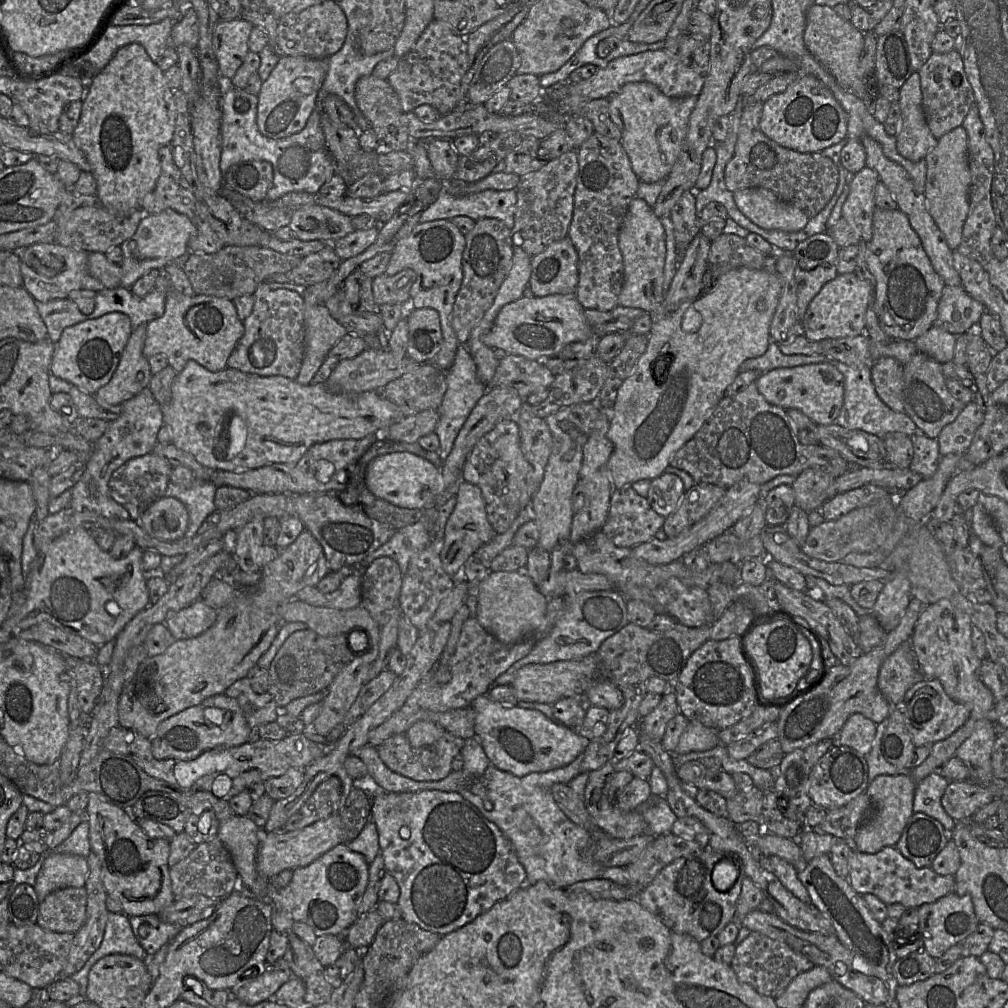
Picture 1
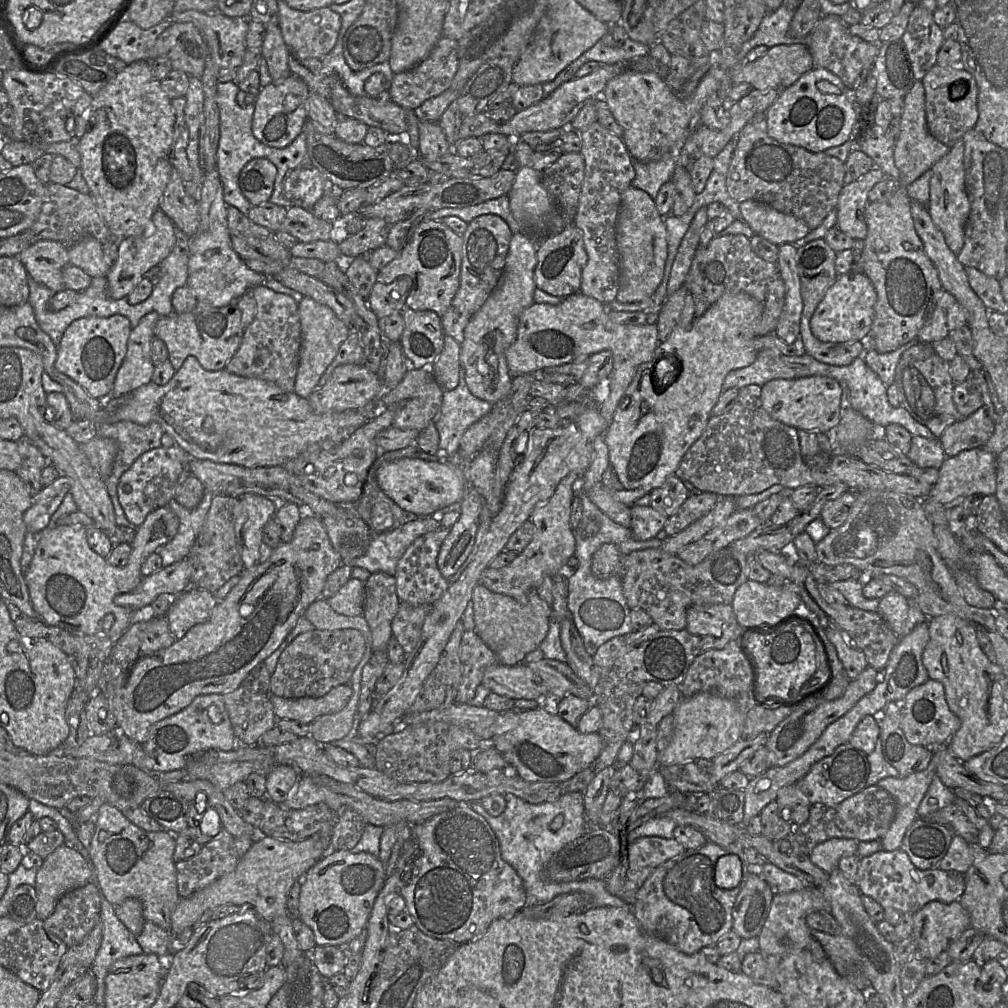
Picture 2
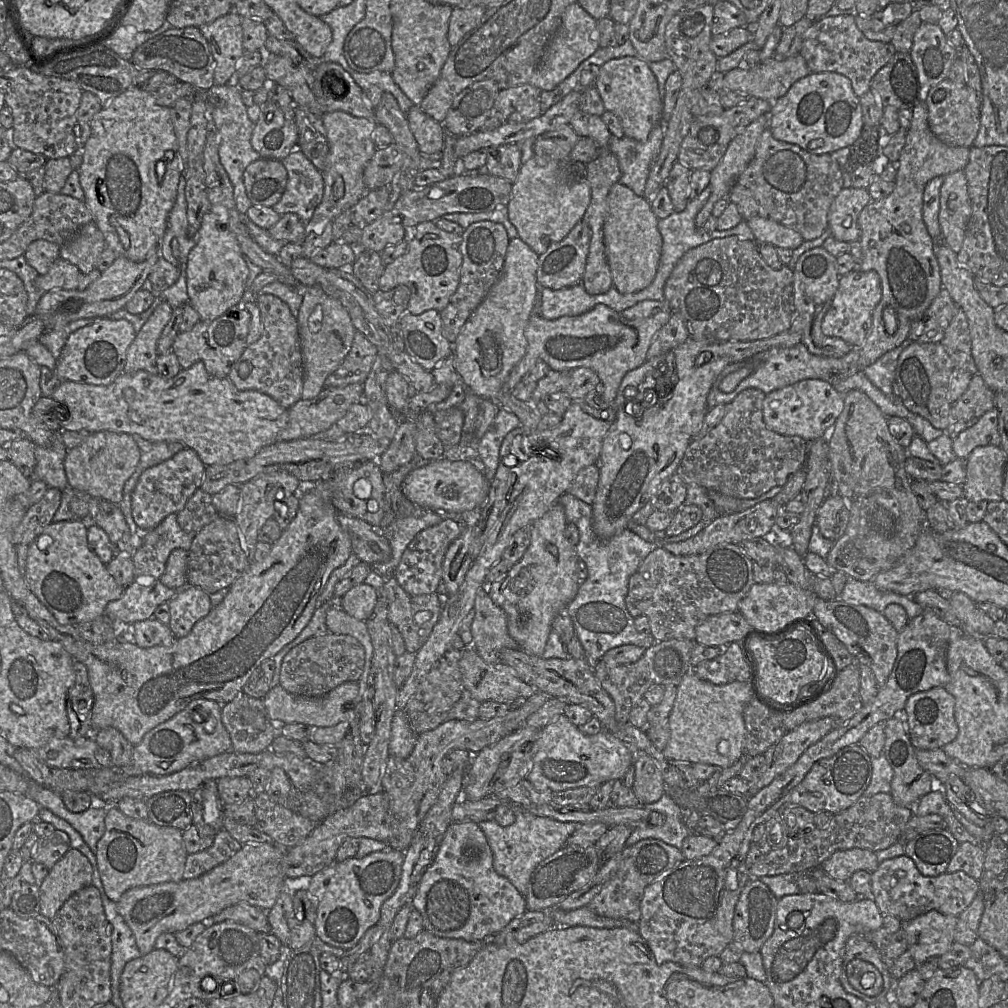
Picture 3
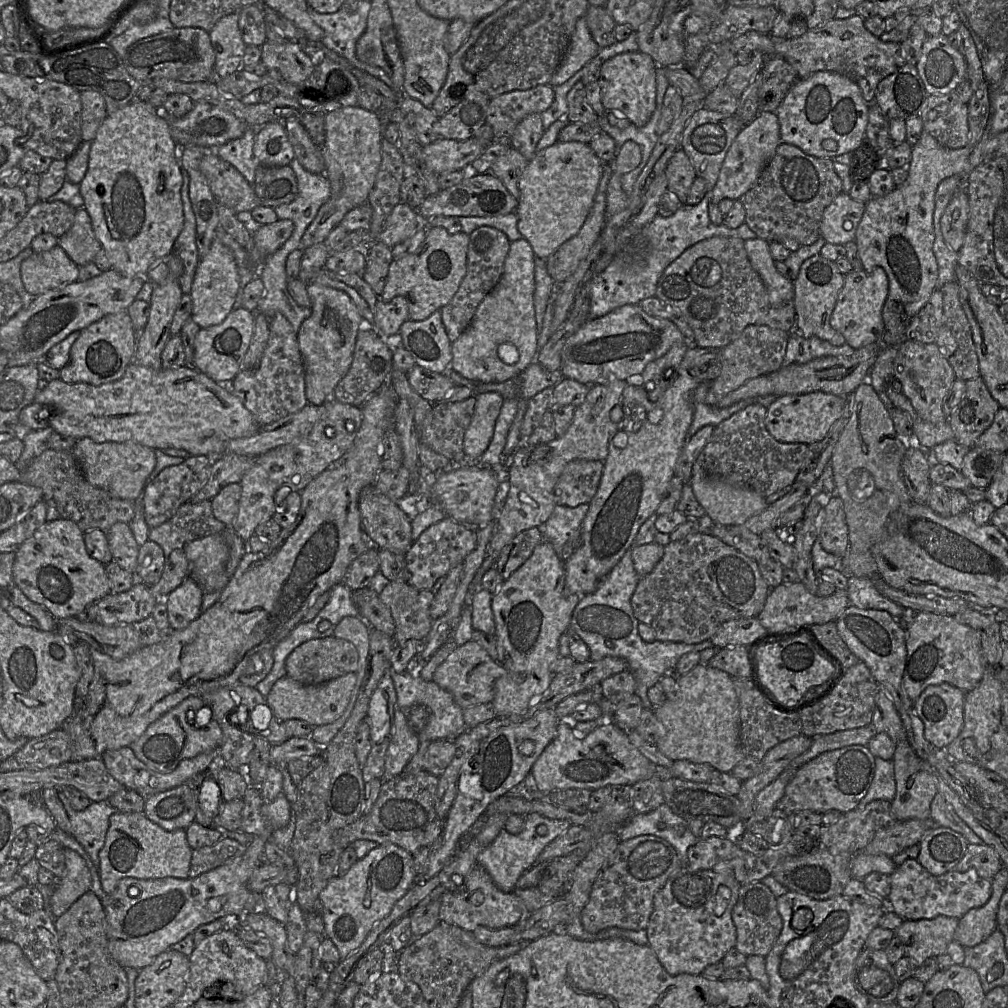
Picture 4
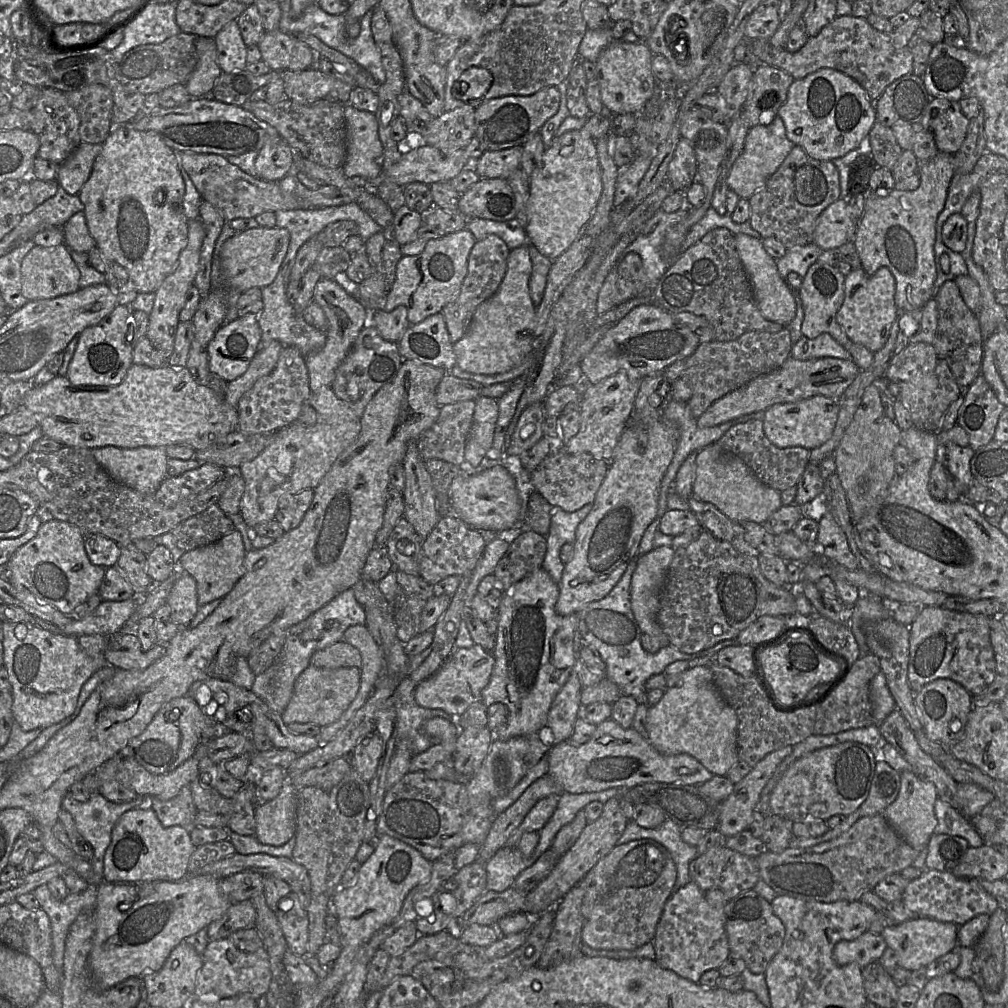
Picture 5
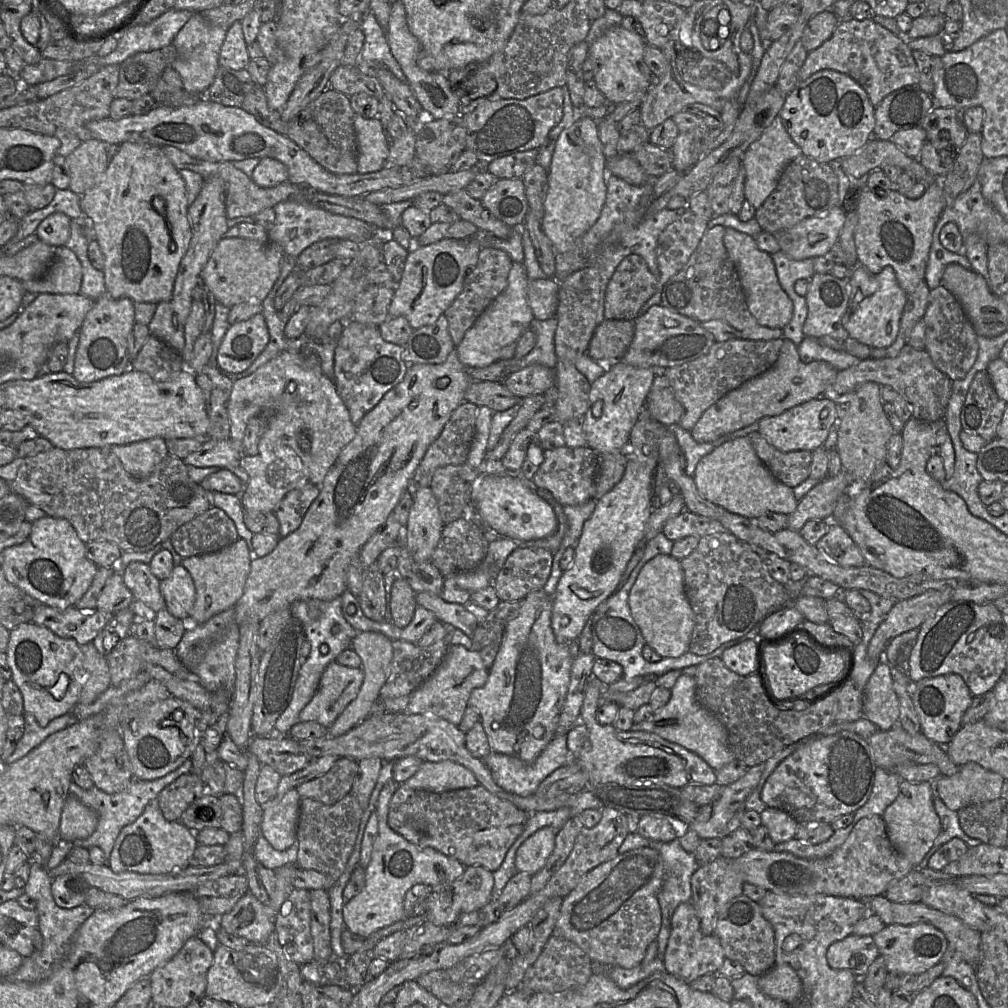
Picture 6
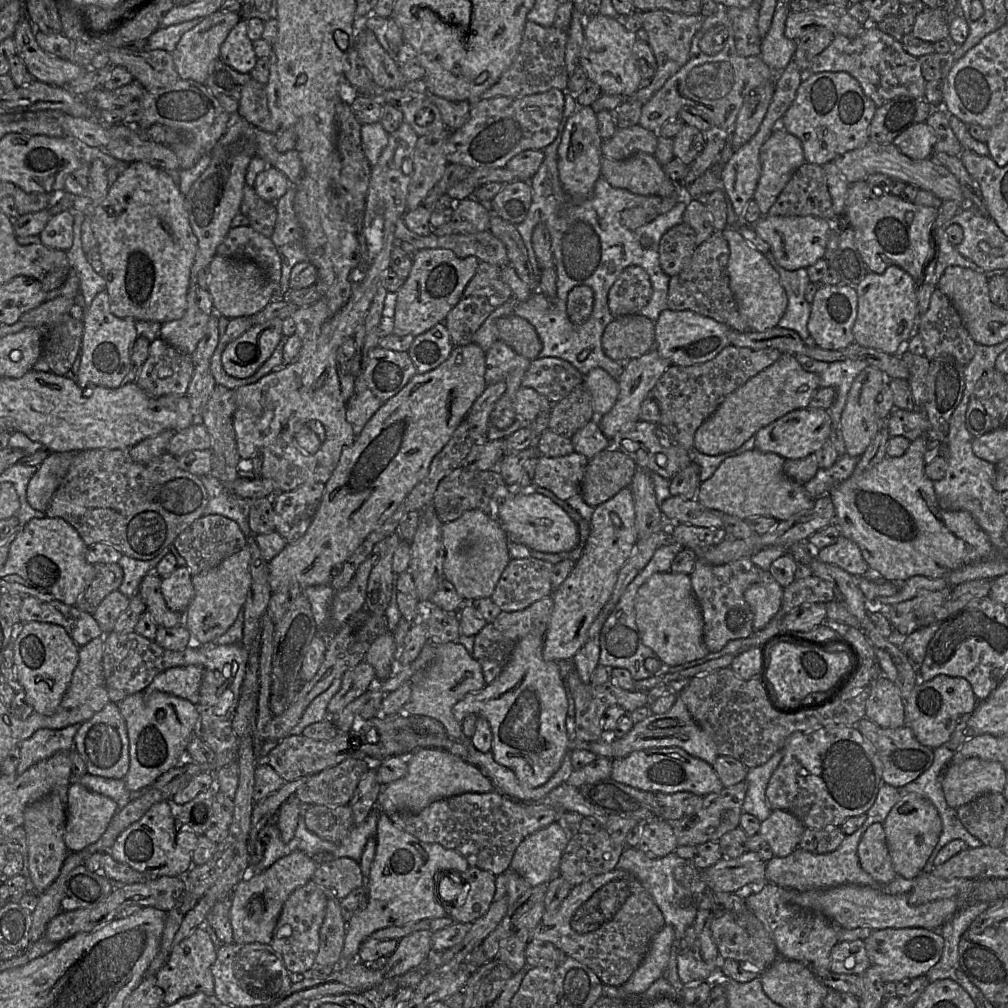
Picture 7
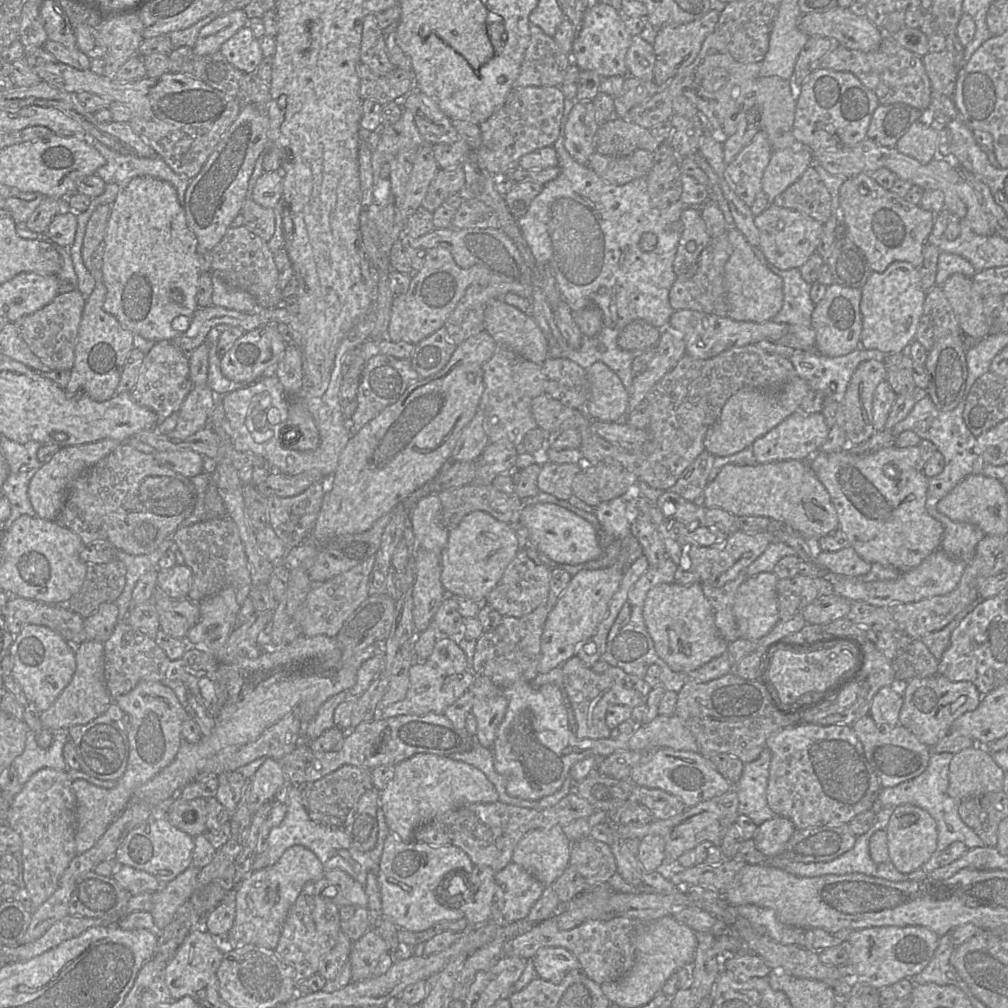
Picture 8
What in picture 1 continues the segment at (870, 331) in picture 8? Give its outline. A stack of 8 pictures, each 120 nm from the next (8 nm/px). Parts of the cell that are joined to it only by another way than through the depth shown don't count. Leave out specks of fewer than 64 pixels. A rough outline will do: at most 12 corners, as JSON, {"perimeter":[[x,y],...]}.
{"perimeter":[[838,274],[810,302],[815,342],[865,334],[874,288]]}

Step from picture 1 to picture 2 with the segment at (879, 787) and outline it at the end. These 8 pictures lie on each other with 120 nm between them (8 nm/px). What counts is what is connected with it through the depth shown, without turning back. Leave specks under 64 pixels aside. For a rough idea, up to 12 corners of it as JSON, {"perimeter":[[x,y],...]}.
{"perimeter":[[939,753],[926,769],[877,785],[896,800],[896,816],[880,839],[901,849],[906,831],[936,776]]}

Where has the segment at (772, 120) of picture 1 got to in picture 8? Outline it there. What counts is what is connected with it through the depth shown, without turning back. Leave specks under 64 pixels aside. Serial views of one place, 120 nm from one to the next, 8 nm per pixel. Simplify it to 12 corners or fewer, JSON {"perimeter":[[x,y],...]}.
{"perimeter":[[851,72],[800,85],[793,135],[814,152],[865,140],[877,96]]}

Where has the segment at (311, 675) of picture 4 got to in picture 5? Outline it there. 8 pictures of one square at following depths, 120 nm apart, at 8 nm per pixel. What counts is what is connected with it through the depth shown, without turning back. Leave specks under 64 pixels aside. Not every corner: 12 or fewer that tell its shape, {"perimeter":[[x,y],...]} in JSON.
{"perimeter":[[340,641],[316,651],[310,665],[361,669],[355,647]]}

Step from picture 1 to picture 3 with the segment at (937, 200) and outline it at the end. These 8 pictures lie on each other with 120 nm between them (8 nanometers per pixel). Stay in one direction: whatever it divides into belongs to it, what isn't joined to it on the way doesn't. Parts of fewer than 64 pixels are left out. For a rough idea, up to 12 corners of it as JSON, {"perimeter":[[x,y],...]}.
{"perimeter":[[964,170],[947,174],[938,220],[943,242],[962,248],[971,213]]}

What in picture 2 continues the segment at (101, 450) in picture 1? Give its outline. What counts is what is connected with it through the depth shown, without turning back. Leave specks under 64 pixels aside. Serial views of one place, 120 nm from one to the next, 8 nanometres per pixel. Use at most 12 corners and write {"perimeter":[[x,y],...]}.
{"perimeter":[[157,422],[100,423],[118,452],[105,486],[118,526],[132,526],[118,499],[119,479],[140,455],[162,447]]}

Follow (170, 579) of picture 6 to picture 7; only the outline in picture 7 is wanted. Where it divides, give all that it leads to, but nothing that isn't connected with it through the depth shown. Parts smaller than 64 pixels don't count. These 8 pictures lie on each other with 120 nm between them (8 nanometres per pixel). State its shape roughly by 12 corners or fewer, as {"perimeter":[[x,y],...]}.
{"perimeter":[[187,566],[161,579],[169,609],[184,612],[194,596]]}

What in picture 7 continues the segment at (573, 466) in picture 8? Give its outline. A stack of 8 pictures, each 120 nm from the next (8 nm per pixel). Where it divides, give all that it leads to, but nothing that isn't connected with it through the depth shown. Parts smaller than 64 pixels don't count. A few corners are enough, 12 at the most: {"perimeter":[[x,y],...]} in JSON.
{"perimeter":[[540,456],[534,486],[567,501],[580,494],[590,459]]}

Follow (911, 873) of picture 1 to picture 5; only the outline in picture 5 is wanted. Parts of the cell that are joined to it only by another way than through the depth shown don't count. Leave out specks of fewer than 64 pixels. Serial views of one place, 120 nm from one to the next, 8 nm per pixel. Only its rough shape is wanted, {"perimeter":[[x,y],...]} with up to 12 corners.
{"perimeter":[[923,869],[901,902],[961,926],[1001,905],[972,878]]}

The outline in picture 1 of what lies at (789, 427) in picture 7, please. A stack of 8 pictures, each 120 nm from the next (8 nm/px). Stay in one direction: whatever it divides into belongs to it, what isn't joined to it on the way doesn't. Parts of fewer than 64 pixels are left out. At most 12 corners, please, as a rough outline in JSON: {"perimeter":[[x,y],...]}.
{"perimeter":[[829,362],[773,369],[755,384],[770,404],[834,424],[844,377]]}

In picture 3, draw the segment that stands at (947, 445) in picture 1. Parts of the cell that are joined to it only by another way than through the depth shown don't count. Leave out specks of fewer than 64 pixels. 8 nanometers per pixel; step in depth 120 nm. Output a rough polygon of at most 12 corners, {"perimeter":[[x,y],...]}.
{"perimeter":[[994,408],[954,438],[956,457],[1001,446]]}

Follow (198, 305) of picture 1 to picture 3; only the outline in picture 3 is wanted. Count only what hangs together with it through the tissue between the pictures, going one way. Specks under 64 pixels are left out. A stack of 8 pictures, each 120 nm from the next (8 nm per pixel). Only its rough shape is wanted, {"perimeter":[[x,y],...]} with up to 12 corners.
{"perimeter":[[237,305],[179,332],[182,369],[201,361],[225,378],[247,347],[250,313]]}

